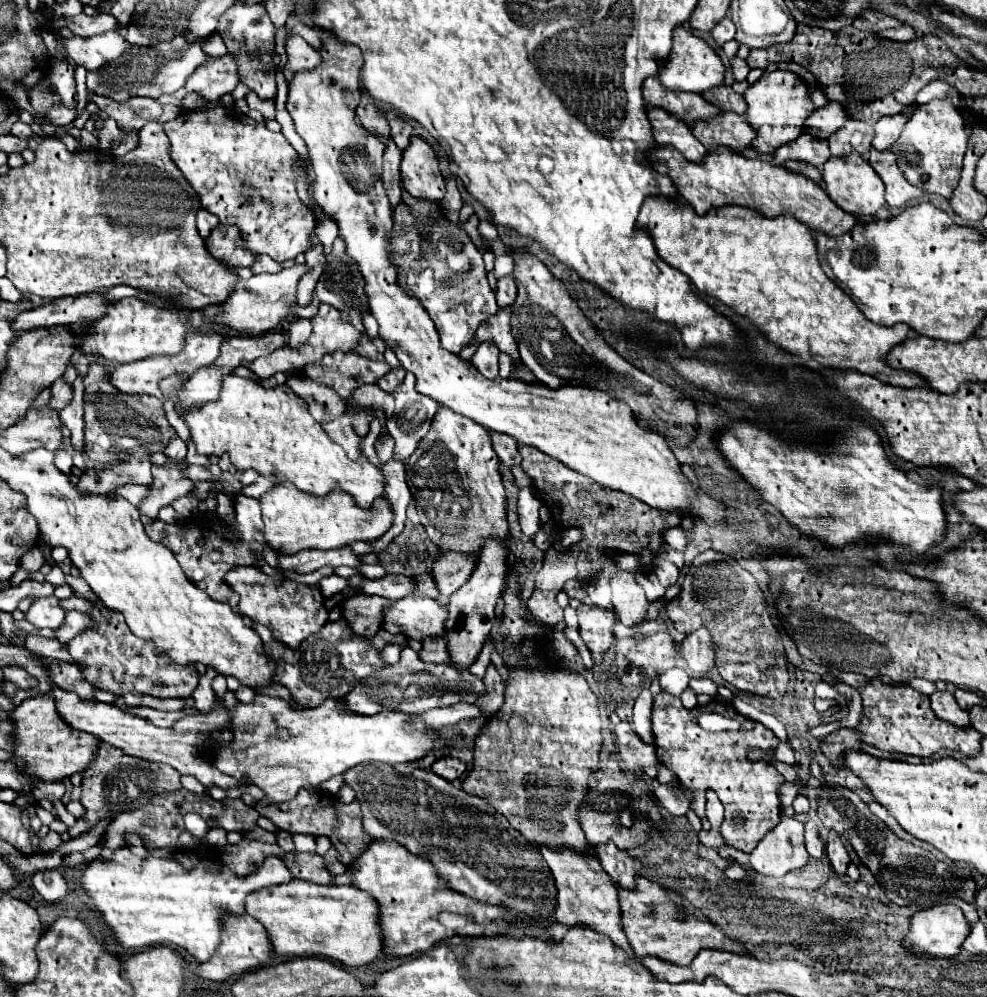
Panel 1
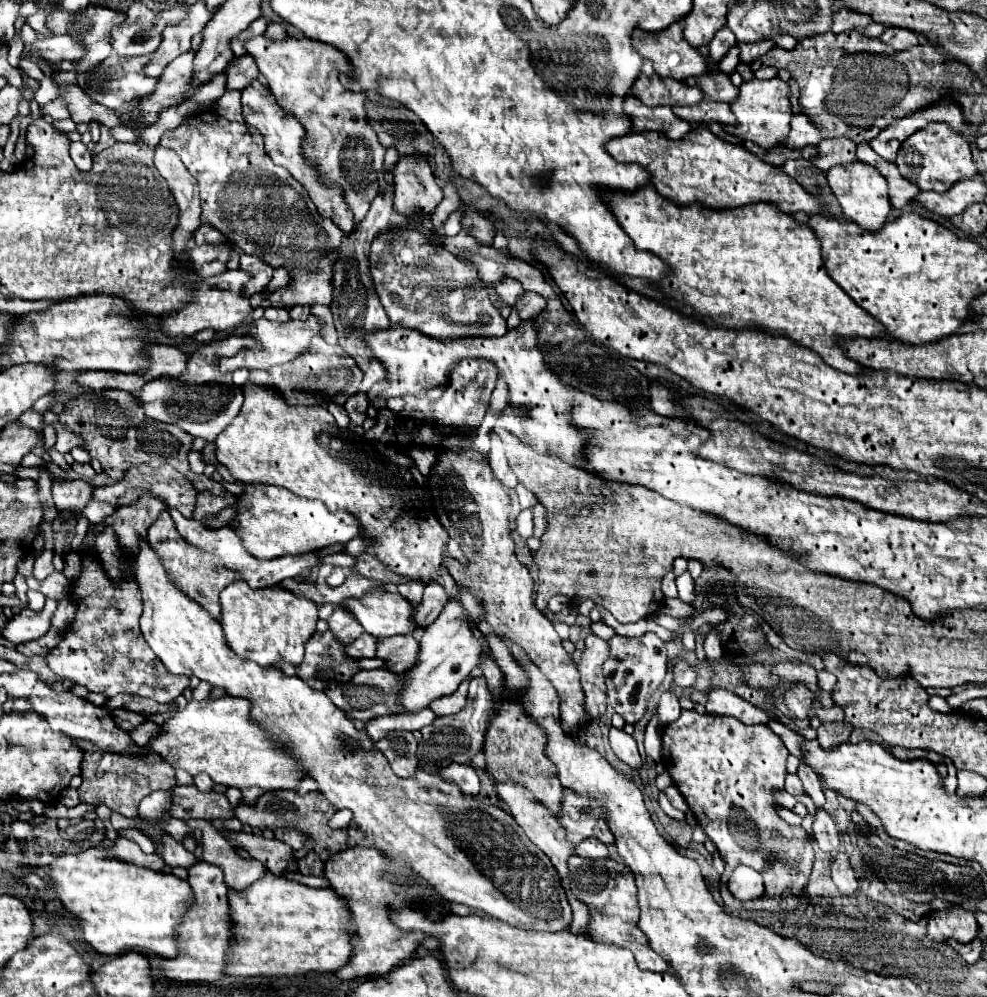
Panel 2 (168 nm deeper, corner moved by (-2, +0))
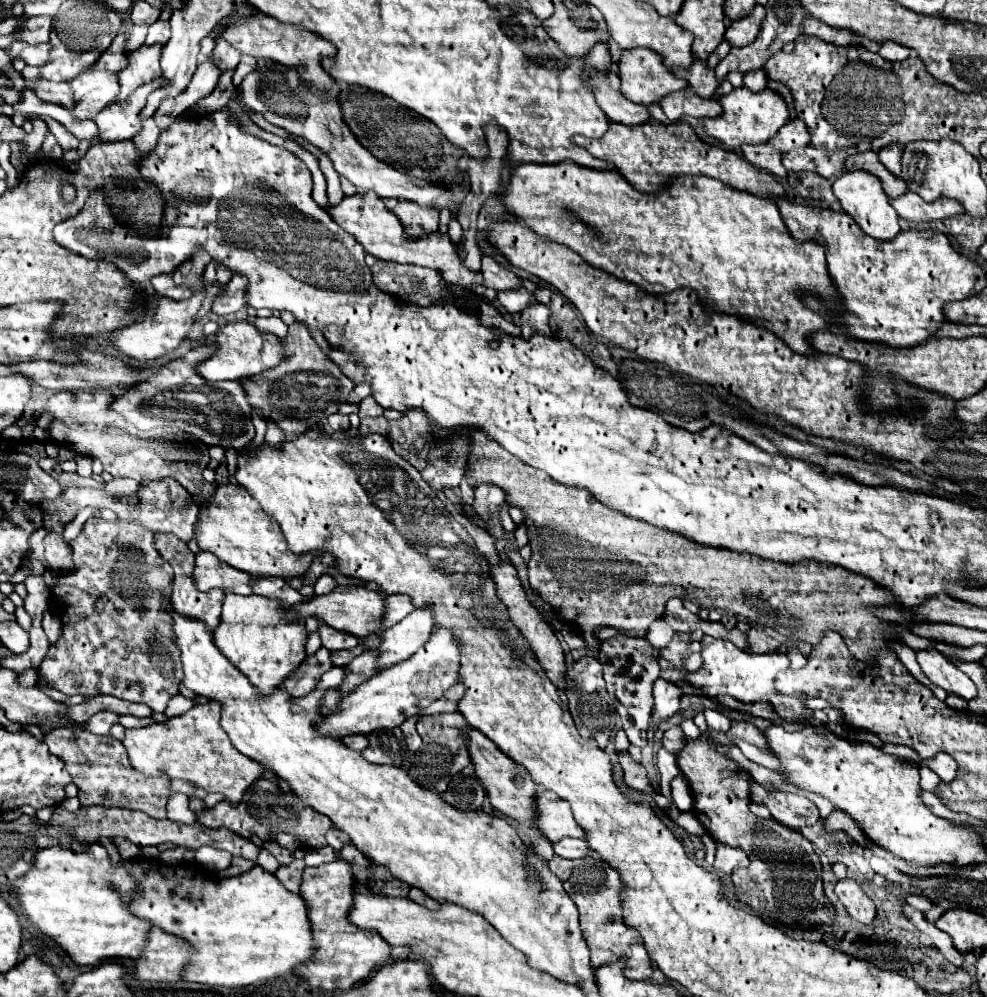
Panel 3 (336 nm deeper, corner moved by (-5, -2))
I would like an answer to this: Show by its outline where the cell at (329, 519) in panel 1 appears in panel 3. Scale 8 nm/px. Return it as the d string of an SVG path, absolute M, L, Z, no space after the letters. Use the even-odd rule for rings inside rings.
M216 485L216 489L200 505L200 525L196 529L196 543L202 551L214 553L222 563L244 569L252 577L298 577L310 567L314 555L296 555L288 549L280 527L268 517L256 499L240 485Z

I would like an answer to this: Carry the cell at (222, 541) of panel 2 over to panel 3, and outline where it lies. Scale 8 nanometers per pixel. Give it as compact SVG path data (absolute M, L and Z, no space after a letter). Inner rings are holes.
M198 553L192 579L198 591L210 591L210 589L222 589L224 593L236 593L236 595L250 595L250 581L252 575L234 569L230 565L222 565L216 555L212 553Z

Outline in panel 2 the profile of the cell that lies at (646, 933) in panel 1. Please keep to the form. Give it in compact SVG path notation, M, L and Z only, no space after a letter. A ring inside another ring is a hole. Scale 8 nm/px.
M573 855L569 859L569 871L571 871L571 881L573 881L573 893L579 899L585 899L591 907L591 923L589 923L589 937L601 943L613 943L619 947L625 947L633 951L635 961L641 969L649 969L655 973L673 973L669 971L669 963L661 959L651 947L649 941L645 939L645 933L637 927L637 919L641 909L637 907L637 887L633 873L627 871L627 867L619 867L623 863L617 863L613 859L605 861L595 861L595 859L581 859L579 855Z

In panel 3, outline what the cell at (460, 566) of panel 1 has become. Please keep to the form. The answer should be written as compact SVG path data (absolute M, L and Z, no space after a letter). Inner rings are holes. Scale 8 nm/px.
M428 607L412 611L400 623L386 629L378 645L380 669L388 669L414 655L428 641L432 629L434 629L434 617L428 611Z

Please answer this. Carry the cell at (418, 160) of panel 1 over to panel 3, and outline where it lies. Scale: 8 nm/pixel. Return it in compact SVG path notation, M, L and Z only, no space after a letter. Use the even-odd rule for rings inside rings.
M398 203L394 207L396 217L400 217L400 223L404 225L404 233L408 237L420 237L424 233L438 231L438 211L436 209L424 209L416 203Z

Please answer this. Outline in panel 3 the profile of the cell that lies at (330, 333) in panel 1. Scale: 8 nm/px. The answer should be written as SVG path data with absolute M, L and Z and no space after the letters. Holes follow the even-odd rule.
M248 321L226 323L226 325L222 325L218 329L216 335L210 335L206 341L216 345L216 353L212 357L208 357L206 361L198 363L196 365L196 373L200 377L204 377L208 383L214 383L216 379L238 381L242 377L256 375L256 373L262 373L266 369L272 369L272 367L276 367L284 359L284 349L282 349L280 339L276 339L274 335L262 335Z

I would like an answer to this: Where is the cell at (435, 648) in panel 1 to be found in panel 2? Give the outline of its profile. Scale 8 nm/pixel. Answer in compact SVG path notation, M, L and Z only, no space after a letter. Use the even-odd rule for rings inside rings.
M395 635L395 637L385 637L379 641L377 647L377 657L387 661L387 667L391 671L407 671L417 663L419 655L419 641L413 635Z

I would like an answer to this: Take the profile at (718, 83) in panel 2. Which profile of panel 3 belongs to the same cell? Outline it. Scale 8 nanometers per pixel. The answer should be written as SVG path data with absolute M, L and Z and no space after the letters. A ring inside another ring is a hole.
M692 61L692 69L690 69L692 77L686 77L688 85L694 89L696 95L700 97L712 97L720 85L720 81L714 77L714 71L706 67L704 61Z

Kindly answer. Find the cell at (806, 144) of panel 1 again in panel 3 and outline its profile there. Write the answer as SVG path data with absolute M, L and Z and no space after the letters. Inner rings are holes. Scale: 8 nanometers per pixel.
M742 145L740 153L750 165L764 169L776 177L786 177L786 169L782 165L782 155L776 149L772 149L768 145Z

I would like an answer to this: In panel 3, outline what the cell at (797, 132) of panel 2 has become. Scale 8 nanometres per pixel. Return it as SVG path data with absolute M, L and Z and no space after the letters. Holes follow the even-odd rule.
M792 119L788 121L788 125L784 125L784 129L780 129L780 133L776 133L776 137L772 137L772 141L768 141L766 145L774 147L776 151L784 153L790 149L798 149L798 147L808 147L810 145L810 133L806 129L806 125L800 119Z

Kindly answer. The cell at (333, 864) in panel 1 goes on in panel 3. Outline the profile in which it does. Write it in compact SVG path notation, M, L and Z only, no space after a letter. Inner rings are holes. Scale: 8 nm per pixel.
M294 859L290 865L280 865L274 875L280 879L280 883L288 891L298 893L300 883L302 883L302 871L304 871L304 861L302 859Z

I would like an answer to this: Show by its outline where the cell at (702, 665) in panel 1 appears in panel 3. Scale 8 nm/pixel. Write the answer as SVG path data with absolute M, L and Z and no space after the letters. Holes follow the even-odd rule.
M664 679L656 681L656 685L654 685L654 709L652 709L654 725L664 723L672 715L676 715L680 697L682 697L682 691L678 689L678 685L664 681Z

